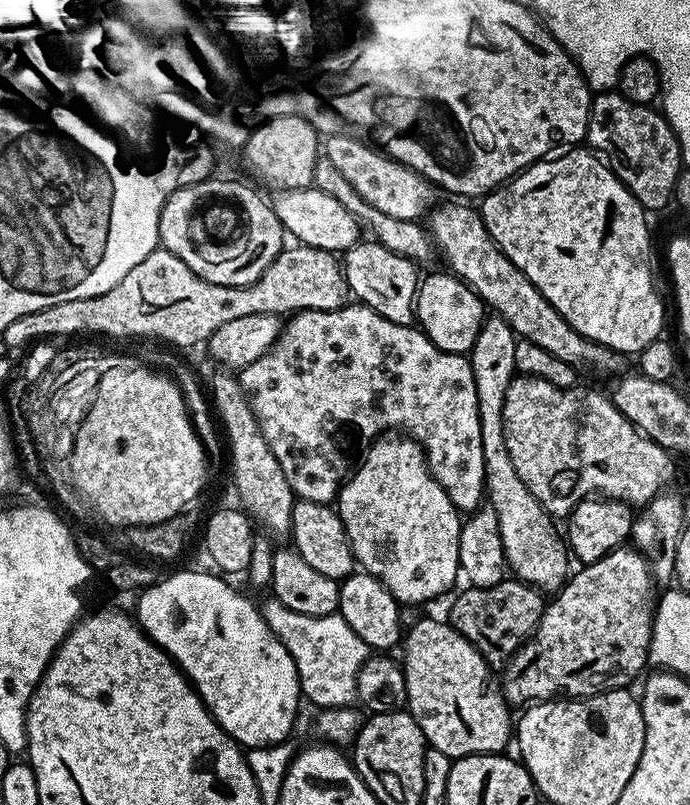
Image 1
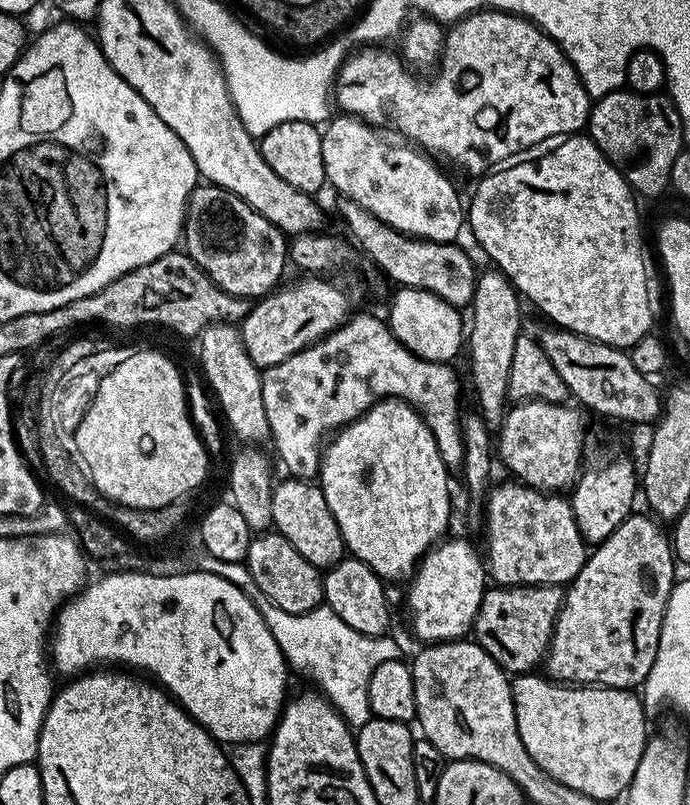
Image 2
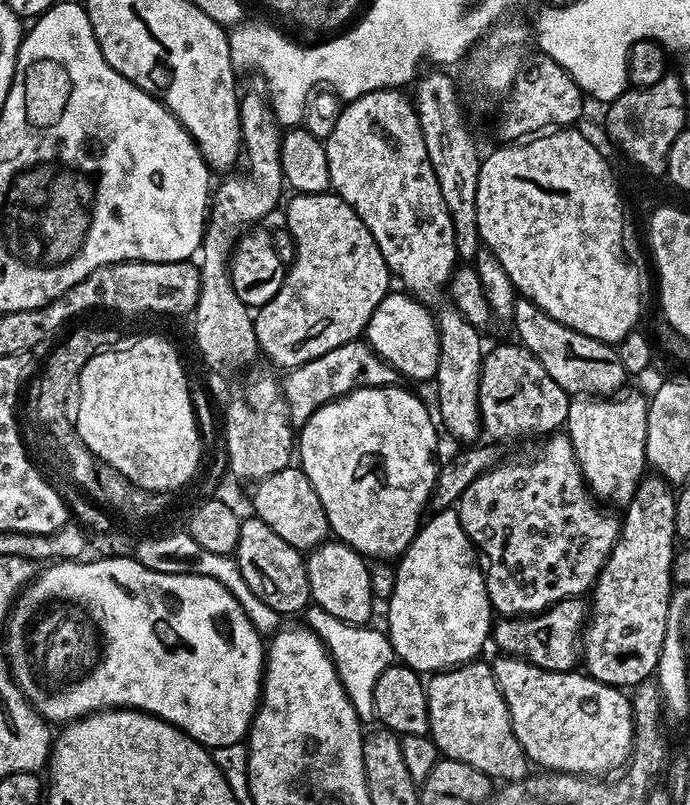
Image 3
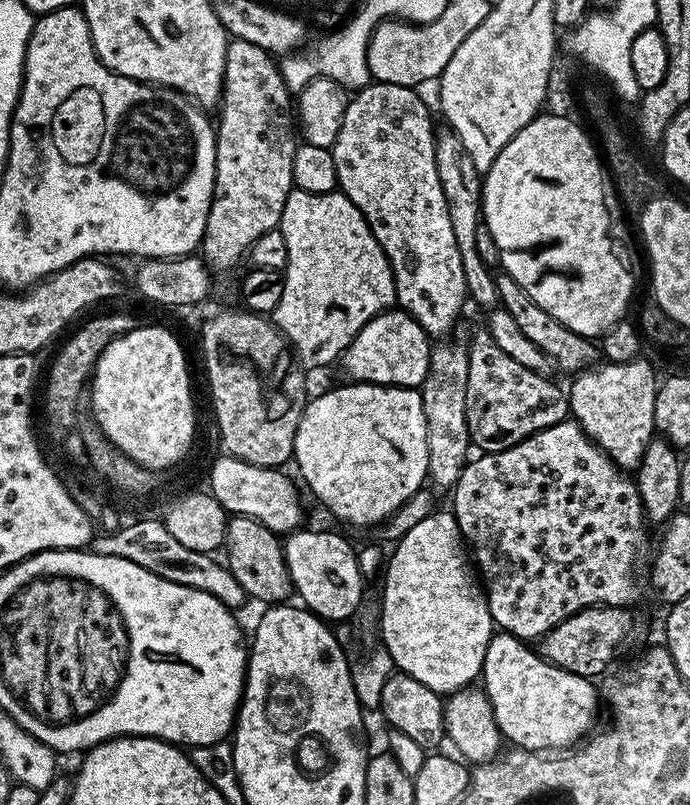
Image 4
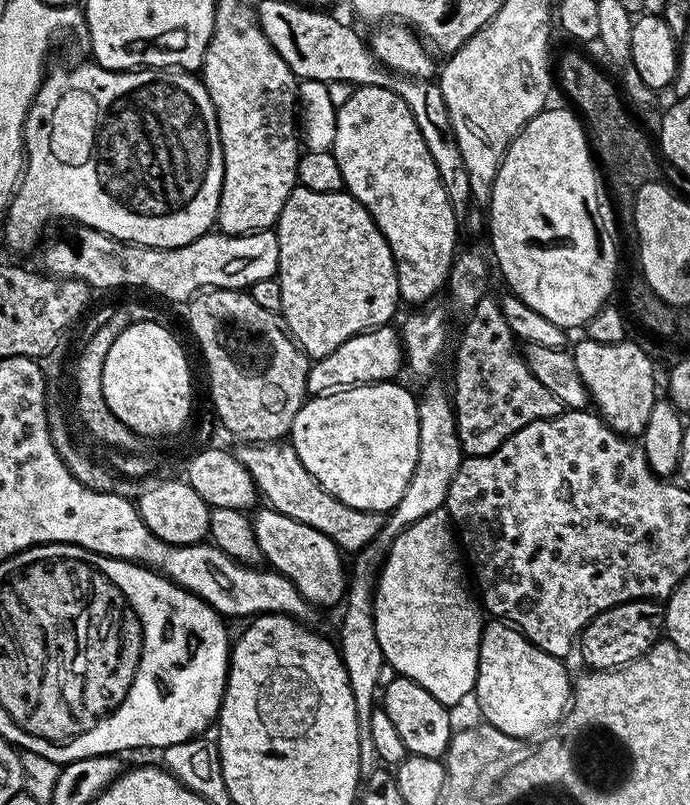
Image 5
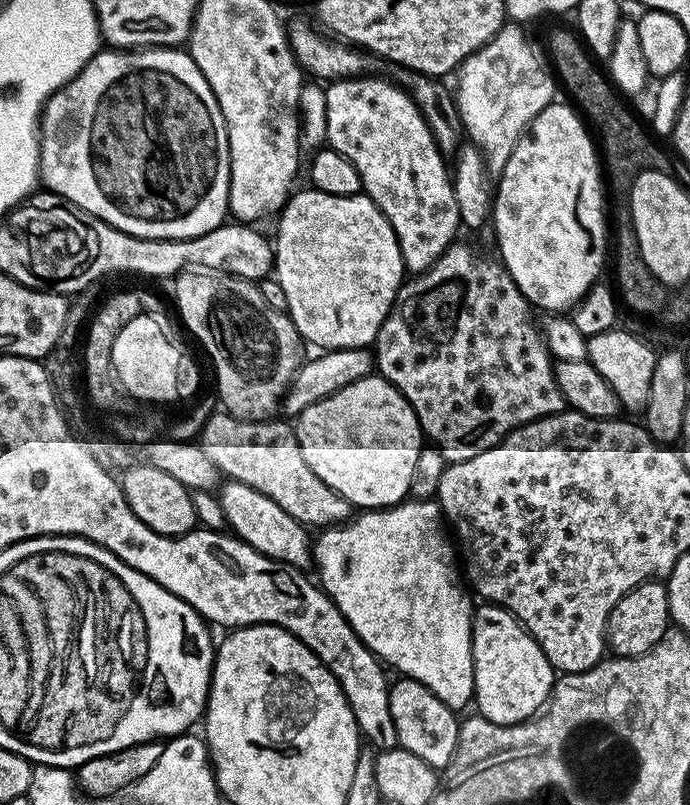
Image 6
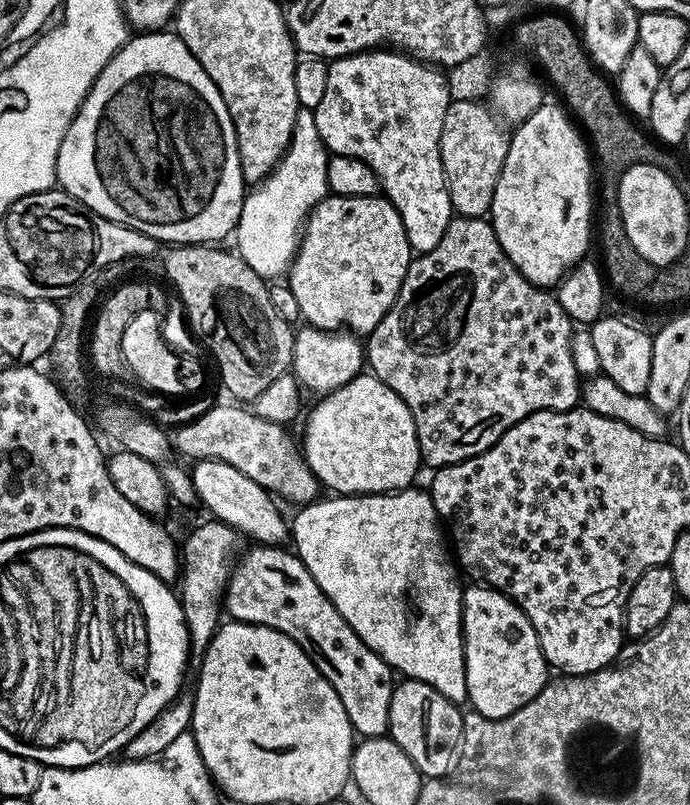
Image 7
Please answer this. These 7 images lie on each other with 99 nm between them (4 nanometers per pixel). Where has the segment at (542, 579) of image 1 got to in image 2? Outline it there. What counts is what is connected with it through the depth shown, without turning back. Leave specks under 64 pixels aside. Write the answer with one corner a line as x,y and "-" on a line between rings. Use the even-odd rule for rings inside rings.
499,270
481,271
476,277
476,289
470,305
470,331
466,336
466,356
472,363
472,388
480,403
478,415
489,429
499,429
509,407
510,361
514,358
514,342
522,334
520,304
522,297
508,277

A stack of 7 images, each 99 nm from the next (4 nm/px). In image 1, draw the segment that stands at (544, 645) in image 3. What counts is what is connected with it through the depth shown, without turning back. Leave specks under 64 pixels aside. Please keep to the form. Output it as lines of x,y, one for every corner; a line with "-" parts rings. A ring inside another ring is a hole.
505,578
498,582
498,586
489,588
468,586
465,589
465,592
457,594
452,609
446,615
447,623
472,643
474,650
486,658
493,670
503,669
540,625
546,607
545,593
533,584
525,584
523,580
515,578

